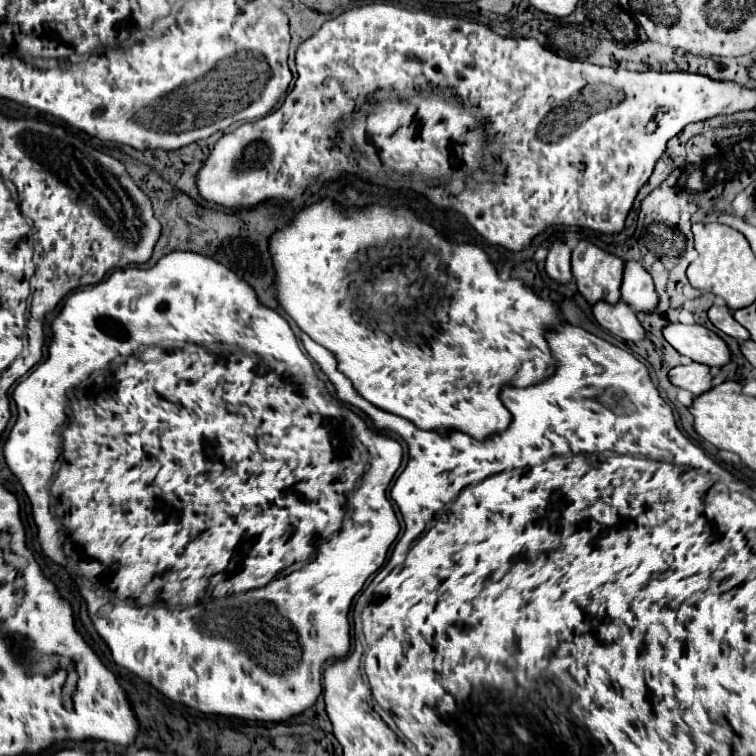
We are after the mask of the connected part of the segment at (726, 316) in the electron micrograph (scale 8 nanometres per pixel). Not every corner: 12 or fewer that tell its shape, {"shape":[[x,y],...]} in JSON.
{"shape":[[712,306],[708,318],[736,340],[748,340],[748,330],[734,320],[728,306]]}

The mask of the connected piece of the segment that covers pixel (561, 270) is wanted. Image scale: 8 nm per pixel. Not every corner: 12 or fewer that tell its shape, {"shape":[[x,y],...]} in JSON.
{"shape":[[554,240],[546,258],[552,280],[566,284],[570,272],[570,248]]}

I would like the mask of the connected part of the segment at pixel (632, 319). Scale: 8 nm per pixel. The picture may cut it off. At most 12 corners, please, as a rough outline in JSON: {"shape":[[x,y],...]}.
{"shape":[[624,300],[594,304],[594,318],[614,336],[630,342],[644,328]]}

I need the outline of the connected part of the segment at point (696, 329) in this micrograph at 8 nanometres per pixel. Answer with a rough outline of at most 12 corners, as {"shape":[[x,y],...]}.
{"shape":[[668,324],[666,342],[706,366],[730,362],[726,342],[700,324]]}

